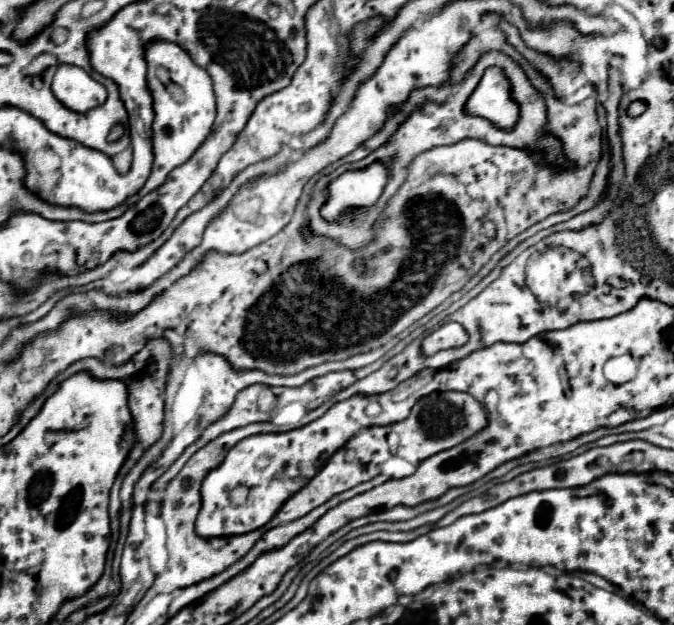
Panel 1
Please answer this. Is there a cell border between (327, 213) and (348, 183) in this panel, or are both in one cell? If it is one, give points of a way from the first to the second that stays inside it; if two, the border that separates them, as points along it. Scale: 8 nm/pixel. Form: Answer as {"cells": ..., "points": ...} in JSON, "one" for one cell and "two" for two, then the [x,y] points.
{"cells":"one","points":[[340,198]]}

